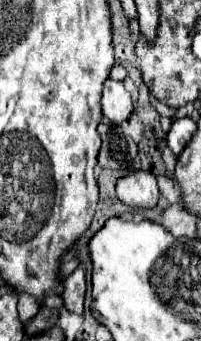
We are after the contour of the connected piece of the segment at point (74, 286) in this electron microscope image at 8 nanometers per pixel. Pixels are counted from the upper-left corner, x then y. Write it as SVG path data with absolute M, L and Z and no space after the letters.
M76 268L76 270L64 280L62 300L64 300L64 306L66 306L68 312L82 314L84 292L86 292L86 272L84 272L84 268Z

